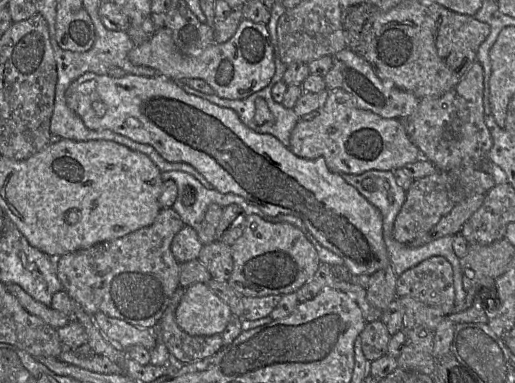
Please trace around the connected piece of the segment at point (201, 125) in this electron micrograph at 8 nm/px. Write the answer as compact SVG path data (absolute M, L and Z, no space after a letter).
M85 73L67 88L65 100L87 128L96 131L111 130L153 147L168 162L191 165L214 190L241 196L267 215L289 214L299 217L321 245L343 259L344 265L352 274L371 276L390 266L383 238L382 215L376 207L348 184L342 175L331 171L323 157L310 160L295 155L276 137L257 133L247 127L232 109L187 94L177 82L160 74L154 77L126 74L115 78Z

